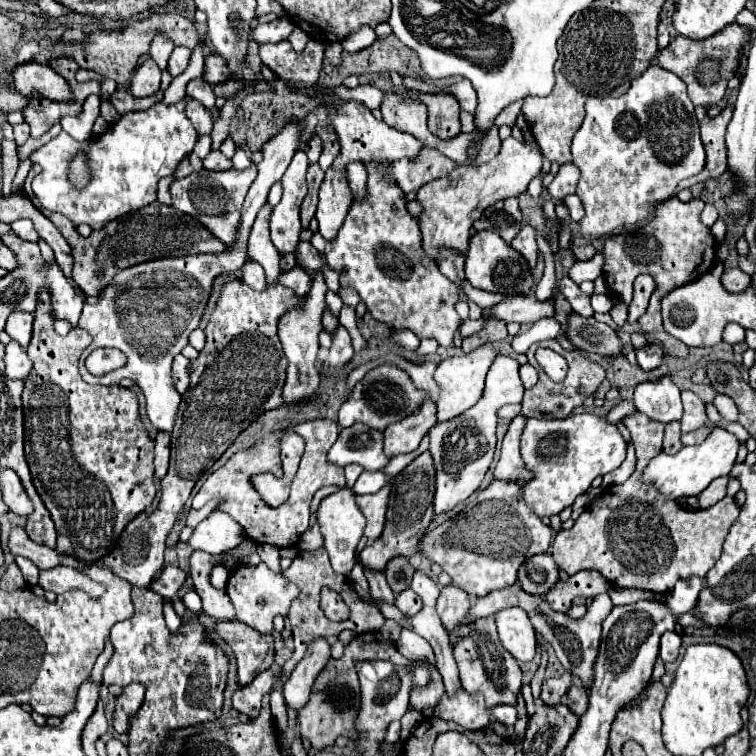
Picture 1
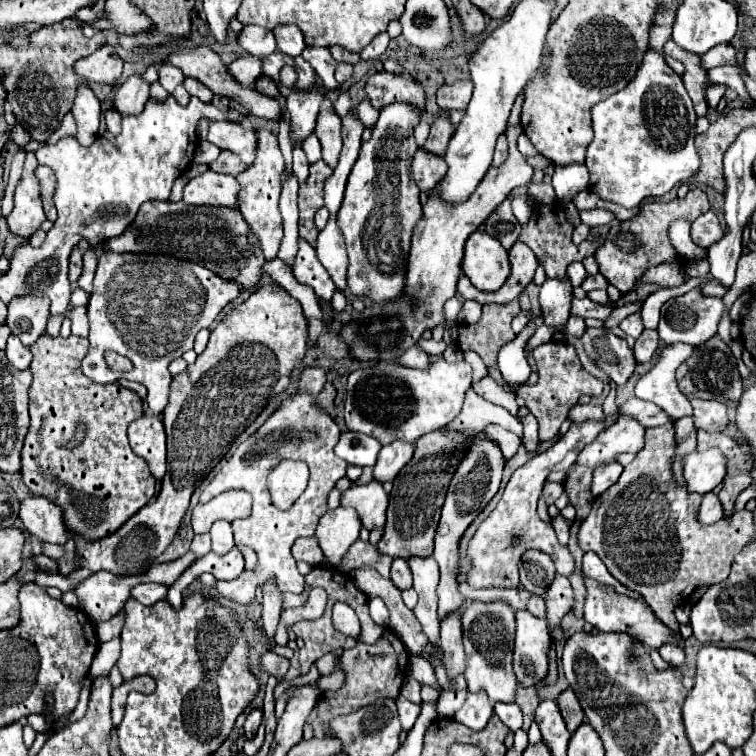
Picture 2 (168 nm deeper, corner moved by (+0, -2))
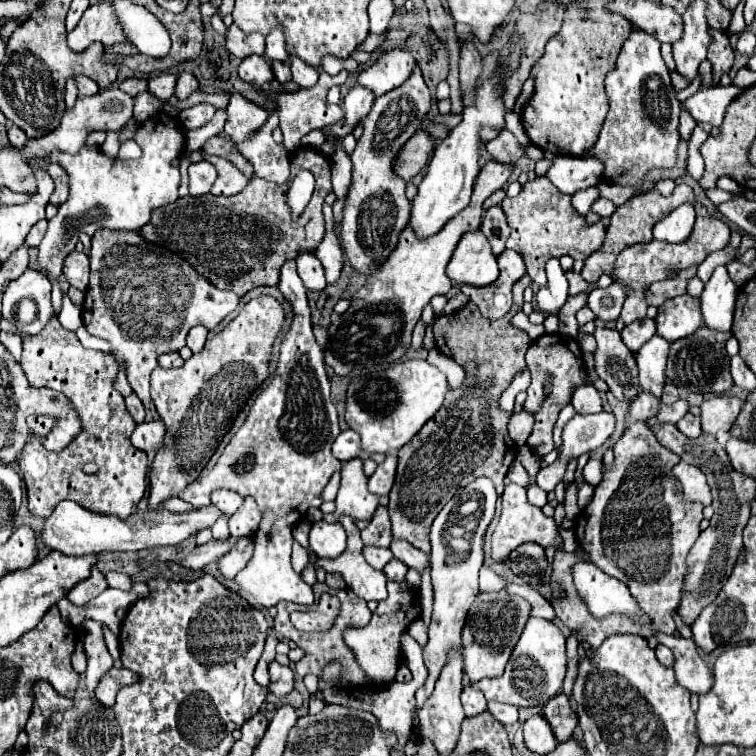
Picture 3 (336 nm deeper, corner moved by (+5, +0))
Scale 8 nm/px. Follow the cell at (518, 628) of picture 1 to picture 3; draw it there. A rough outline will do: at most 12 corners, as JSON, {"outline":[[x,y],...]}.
{"outline":[[532,616],[488,700],[536,708],[560,694],[566,636]]}

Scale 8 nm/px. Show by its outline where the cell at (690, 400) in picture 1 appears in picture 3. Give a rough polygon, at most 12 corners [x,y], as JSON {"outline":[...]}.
{"outline":[[716,396],[702,402],[702,430],[730,430],[742,400]]}

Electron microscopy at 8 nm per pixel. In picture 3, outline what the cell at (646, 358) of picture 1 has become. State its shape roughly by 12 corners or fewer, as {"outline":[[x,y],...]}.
{"outline":[[650,318],[634,320],[620,330],[622,342],[638,352],[656,334]]}

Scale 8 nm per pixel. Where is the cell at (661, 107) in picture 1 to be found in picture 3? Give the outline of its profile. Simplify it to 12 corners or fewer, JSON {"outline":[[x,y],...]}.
{"outline":[[632,30],[606,76],[604,182],[676,160],[680,102],[660,42]]}

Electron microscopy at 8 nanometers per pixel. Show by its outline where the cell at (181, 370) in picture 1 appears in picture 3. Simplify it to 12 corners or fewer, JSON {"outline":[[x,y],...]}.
{"outline":[[178,352],[162,354],[158,364],[162,368],[180,368],[184,360]]}

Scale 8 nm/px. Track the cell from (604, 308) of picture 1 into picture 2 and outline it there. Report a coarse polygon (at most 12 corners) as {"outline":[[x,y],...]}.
{"outline":[[713,276],[690,278],[687,284],[661,288],[639,310],[643,326],[655,330],[665,300],[683,295]]}

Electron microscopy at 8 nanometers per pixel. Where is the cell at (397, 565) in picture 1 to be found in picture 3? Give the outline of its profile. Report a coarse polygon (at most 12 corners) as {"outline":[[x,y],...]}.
{"outline":[[396,558],[384,566],[388,580],[400,582],[406,576],[406,568]]}

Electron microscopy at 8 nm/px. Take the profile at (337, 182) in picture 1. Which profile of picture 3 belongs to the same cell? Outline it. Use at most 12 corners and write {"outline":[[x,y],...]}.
{"outline":[[360,84],[346,94],[342,108],[346,122],[354,126],[364,118],[374,94]]}

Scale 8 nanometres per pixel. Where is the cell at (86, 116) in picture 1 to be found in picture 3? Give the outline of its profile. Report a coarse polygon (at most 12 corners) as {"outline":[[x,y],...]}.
{"outline":[[78,76],[78,94],[94,96],[98,84]]}

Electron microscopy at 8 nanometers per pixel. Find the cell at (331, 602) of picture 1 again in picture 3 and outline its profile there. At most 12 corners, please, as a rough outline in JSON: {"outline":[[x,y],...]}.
{"outline":[[388,582],[388,598],[346,644],[372,682],[392,682],[400,636],[420,618],[418,590]]}

